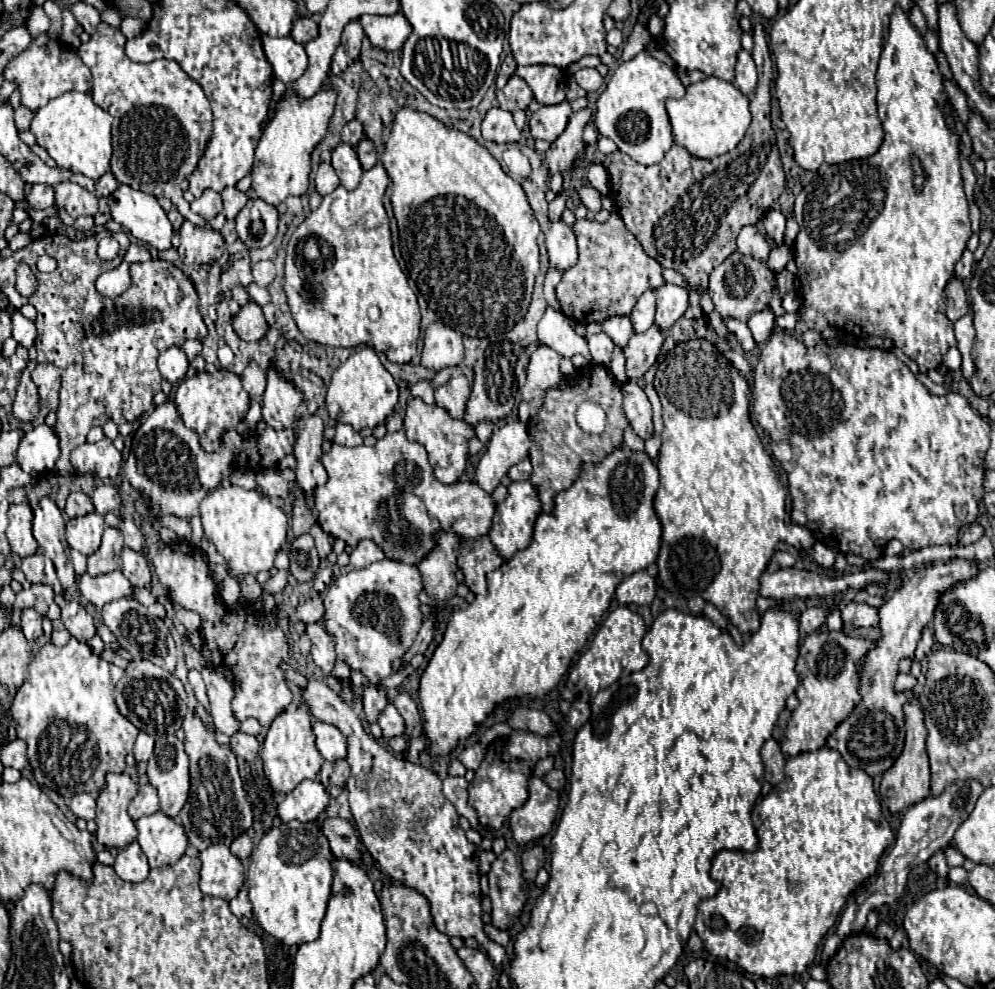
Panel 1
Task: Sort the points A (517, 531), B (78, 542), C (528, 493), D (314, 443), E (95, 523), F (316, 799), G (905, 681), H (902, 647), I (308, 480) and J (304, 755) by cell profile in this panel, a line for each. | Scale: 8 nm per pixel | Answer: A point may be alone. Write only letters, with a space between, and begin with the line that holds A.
A C
B E
D I
F
G
H
J

